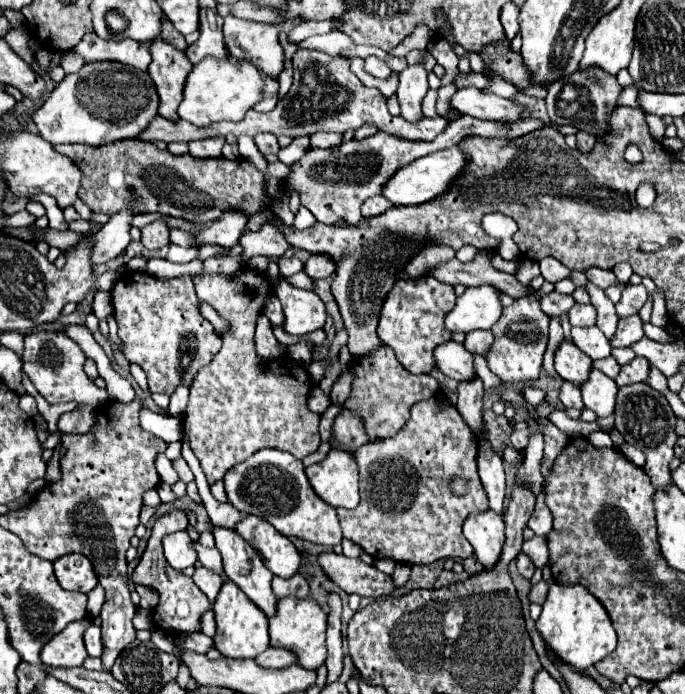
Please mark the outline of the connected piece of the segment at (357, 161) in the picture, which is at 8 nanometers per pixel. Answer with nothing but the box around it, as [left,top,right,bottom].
[282,116,544,226]

